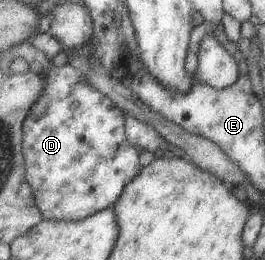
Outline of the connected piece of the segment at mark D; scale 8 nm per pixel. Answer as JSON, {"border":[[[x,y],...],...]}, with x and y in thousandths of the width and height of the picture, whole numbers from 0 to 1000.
{"border":[[[275,250],[208,254],[181,292],[170,292],[181,331],[174,350],[151,373],[151,385],[125,408],[109,450],[91,473],[91,592],[98,596],[98,677],[109,704],[128,719],[132,758],[147,781],[162,835],[181,846],[245,846],[249,854],[283,846],[317,846],[343,835],[392,804],[430,796],[457,765],[479,712],[494,704],[536,654],[532,619],[525,619],[521,565],[494,550],[491,523],[475,515],[475,431],[468,431],[423,381],[419,369],[400,369],[362,335],[336,335],[317,315],[317,292],[291,273]]]}

